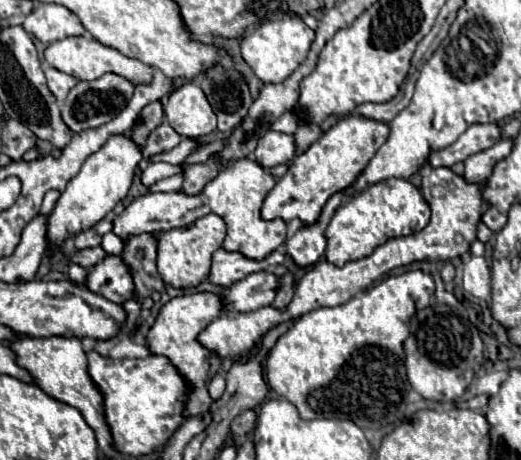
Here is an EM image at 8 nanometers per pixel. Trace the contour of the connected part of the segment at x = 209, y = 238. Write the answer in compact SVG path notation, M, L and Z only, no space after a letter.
M209 213L189 227L177 227L159 233L157 239L157 269L161 273L161 279L171 285L171 287L195 287L201 281L207 279L209 275L209 265L211 265L211 255L223 245L225 239L225 221Z

